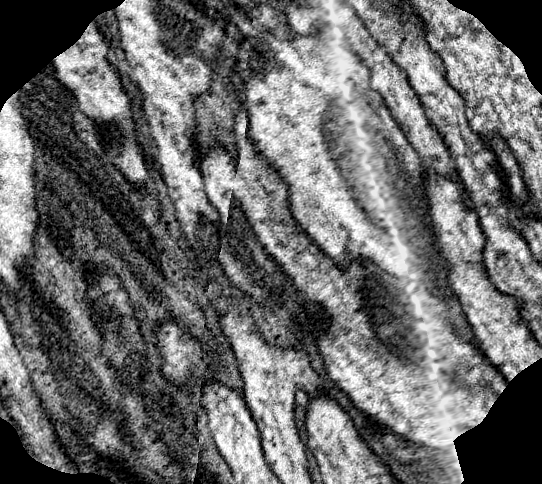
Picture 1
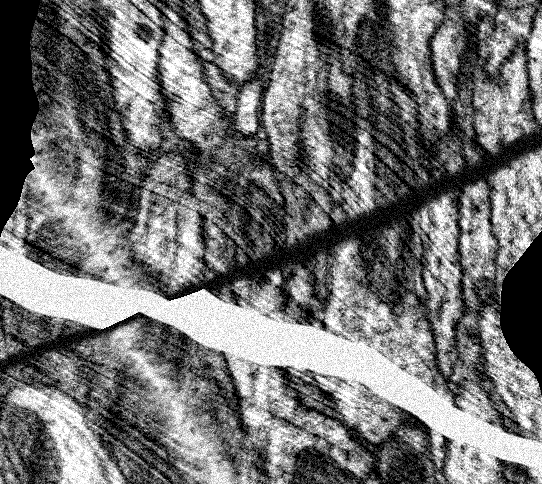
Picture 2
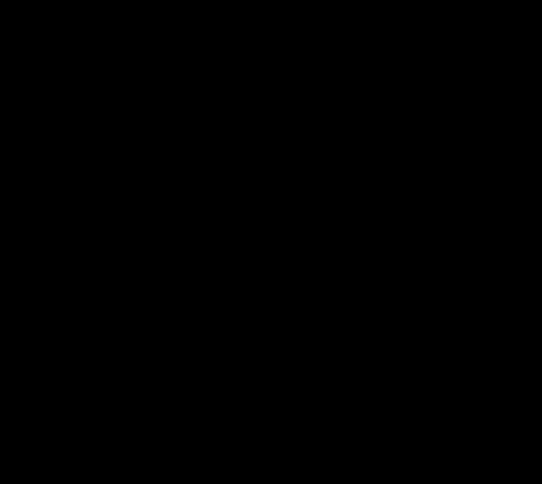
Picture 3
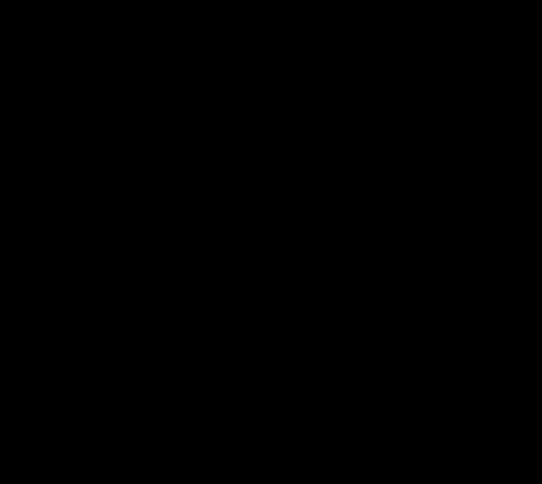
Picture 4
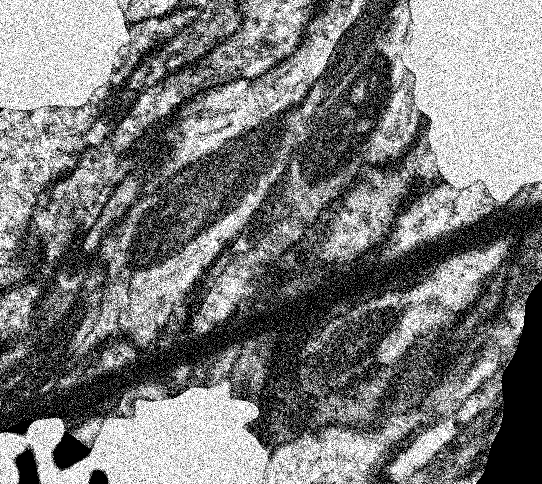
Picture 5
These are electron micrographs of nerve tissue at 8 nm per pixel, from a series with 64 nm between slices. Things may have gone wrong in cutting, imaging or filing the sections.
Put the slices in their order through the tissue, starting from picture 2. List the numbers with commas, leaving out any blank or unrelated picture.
2, 1, 5

